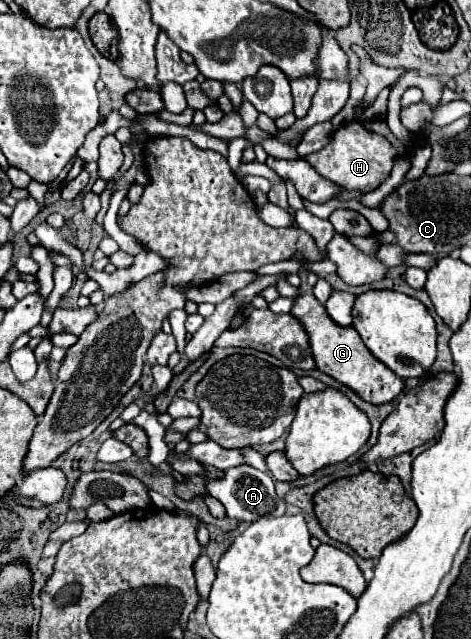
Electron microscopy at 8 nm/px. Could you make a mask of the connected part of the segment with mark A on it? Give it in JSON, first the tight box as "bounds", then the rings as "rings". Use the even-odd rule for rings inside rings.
{"bounds":[209,465,285,523],"rings":[[[249,465],[227,469],[223,479],[215,479],[209,483],[209,495],[223,503],[223,507],[227,509],[227,517],[237,519],[237,521],[253,523],[261,517],[279,517],[285,513],[285,503],[283,499],[277,497],[271,475]]]}

